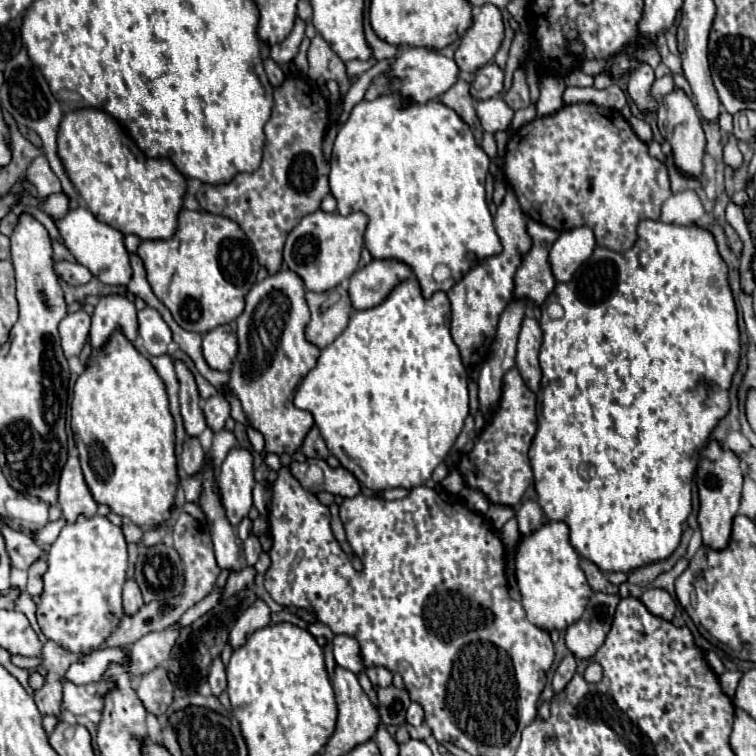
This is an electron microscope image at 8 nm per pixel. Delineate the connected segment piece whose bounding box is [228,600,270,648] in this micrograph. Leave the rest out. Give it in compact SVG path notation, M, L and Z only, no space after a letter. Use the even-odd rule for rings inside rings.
M258 600L254 606L250 606L234 624L234 628L230 630L230 638L228 638L228 644L232 648L240 648L246 644L248 636L254 634L256 630L264 628L270 624L270 608Z

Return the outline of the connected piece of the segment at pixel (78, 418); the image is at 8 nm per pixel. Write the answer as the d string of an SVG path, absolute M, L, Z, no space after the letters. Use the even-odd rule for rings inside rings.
M120 332L90 358L88 368L76 380L72 400L72 432L80 452L84 482L96 504L106 504L114 514L130 518L136 526L162 526L170 520L178 494L178 460L174 454L174 418L168 410L168 394L162 378L156 374L150 360L140 354L130 340Z

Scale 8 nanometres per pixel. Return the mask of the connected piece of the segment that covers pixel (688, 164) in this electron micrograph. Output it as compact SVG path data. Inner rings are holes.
M674 90L672 94L666 94L660 100L660 104L658 104L658 128L660 128L662 138L666 142L670 142L674 164L682 172L682 176L700 178L702 176L702 158L706 152L706 138L704 138L704 130L702 130L698 112L682 90Z

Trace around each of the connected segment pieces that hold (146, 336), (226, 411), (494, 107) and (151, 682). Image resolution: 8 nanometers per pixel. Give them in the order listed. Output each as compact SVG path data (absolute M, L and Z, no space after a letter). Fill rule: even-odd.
M146 306L144 310L138 312L138 332L142 336L144 348L152 356L166 354L168 344L172 342L172 332L170 332L168 324L162 320L162 316L154 308Z
M216 394L216 396L202 402L202 412L206 416L206 424L210 426L210 430L218 432L224 428L224 422L230 416L230 406L222 394Z
M494 96L490 100L482 100L476 104L476 112L480 118L480 124L486 132L506 132L512 134L510 120L514 116L514 110L506 106L506 102L500 96Z
M154 668L146 676L140 678L138 684L138 698L148 714L160 716L172 704L172 682L168 680L168 672L164 668Z

